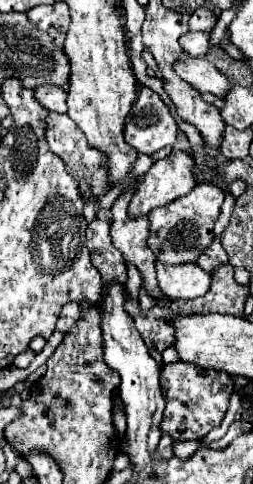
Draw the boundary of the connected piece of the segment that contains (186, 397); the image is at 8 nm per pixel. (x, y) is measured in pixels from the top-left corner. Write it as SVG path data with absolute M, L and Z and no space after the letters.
M176 361L160 367L162 375L162 395L166 399L166 409L162 415L162 435L170 435L174 441L200 441L208 431L220 427L228 399L234 391L232 377L226 371L202 371L192 363Z

